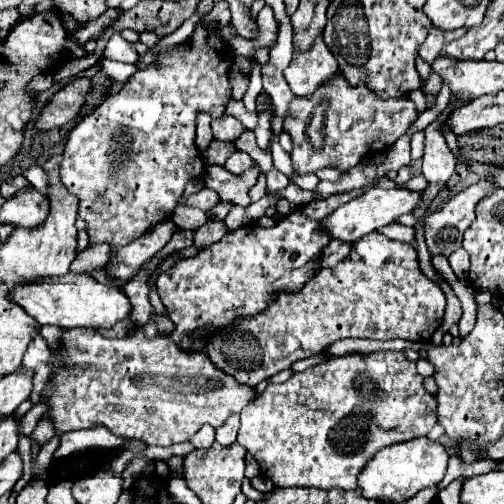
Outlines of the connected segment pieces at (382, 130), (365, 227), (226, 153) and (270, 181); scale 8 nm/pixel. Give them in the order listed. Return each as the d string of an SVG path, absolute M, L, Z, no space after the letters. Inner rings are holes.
M338 72L312 96L292 100L284 118L284 132L292 138L292 164L298 174L316 172L328 166L346 172L362 160L372 158L374 154L384 154L392 148L416 118L418 110L410 98L380 100L368 84L352 86L344 80L342 72Z
M370 188L362 196L358 196L358 198L350 200L348 204L340 206L336 212L332 212L332 216L326 216L324 218L324 230L330 232L332 238L354 244L362 236L366 236L370 232L376 232L378 228L394 222L398 216L412 212L418 206L420 198L422 198L422 194L410 192L410 190L404 190L404 188L392 188L392 190Z
M213 138L208 150L204 153L205 164L223 166L235 151L233 142L222 142Z
M276 168L266 172L266 186L268 186L268 190L282 190L288 184L290 184L290 180L282 172L278 172Z

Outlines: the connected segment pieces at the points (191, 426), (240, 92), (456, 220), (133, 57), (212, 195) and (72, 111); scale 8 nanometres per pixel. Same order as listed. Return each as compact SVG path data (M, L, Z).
M72 328L72 330L66 330L62 336L60 336L60 354L56 354L52 360L52 374L48 376L48 384L46 388L42 390L40 394L40 402L46 402L48 410L44 412L44 416L54 424L54 432L56 434L64 434L64 432L70 432L70 430L80 430L80 428L92 428L96 424L104 424L112 434L116 436L126 436L126 438L136 438L136 440L142 440L144 444L154 444L154 446L172 446L172 444L178 444L178 442L188 442L204 424L210 424L214 428L220 428L232 414L236 412L242 412L244 406L252 404L254 402L254 388L250 386L242 386L238 384L230 374L218 370L204 352L200 350L192 350L192 352L184 352L180 348L176 348L176 344L172 344L172 340L168 340L168 336L154 336L154 338L146 338L144 336L144 330L142 328L136 328L132 334L126 334L124 338L104 338L102 334L98 334L98 330L94 328Z
M232 66L232 70L230 70L230 82L232 82L232 98L242 100L246 86L248 86L248 80L238 72L236 66Z
M480 180L478 184L450 198L440 210L424 218L424 238L430 256L442 254L448 258L462 246L462 234L474 220L474 208L478 200L488 196L494 188L496 186L492 182Z
M114 34L110 40L108 40L108 46L106 50L102 52L104 58L110 58L110 60L120 60L120 62L128 62L128 64L136 64L138 60L138 54L136 50L132 48L130 42L126 42L120 34Z
M204 188L204 190L200 190L198 194L192 194L192 196L182 196L182 200L180 200L180 204L196 206L196 208L200 208L204 212L208 212L218 202L220 202L220 196L214 190L210 190L210 188Z
M88 78L70 80L44 106L38 120L34 122L34 128L36 130L50 130L50 128L60 128L60 126L76 120L88 92L90 92L90 80Z

